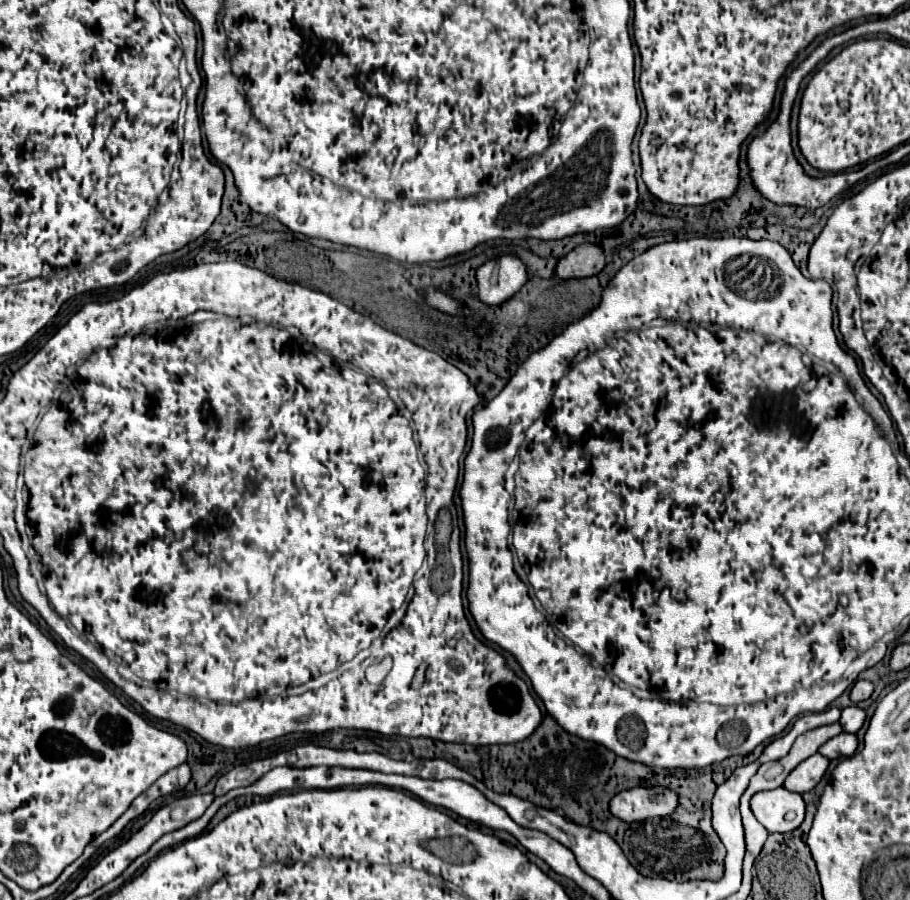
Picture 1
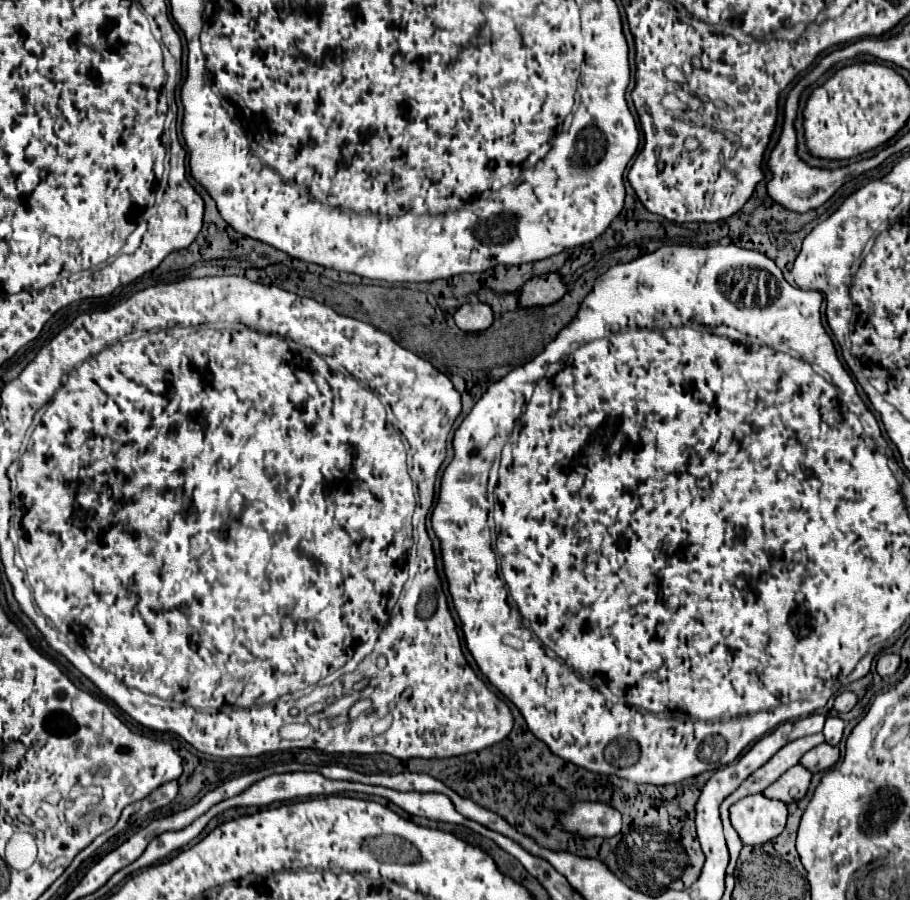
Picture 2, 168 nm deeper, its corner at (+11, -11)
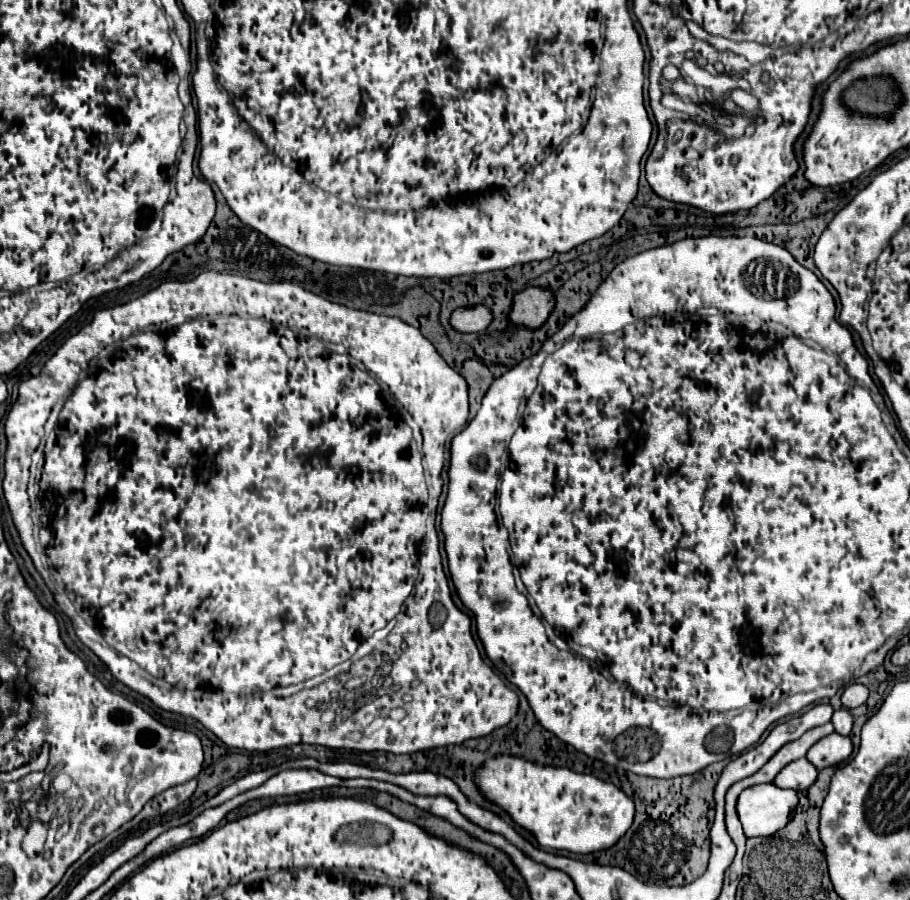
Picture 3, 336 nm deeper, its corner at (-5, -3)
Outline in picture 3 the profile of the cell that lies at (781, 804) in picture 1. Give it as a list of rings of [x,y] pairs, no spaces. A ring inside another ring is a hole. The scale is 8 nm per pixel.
[[[774,783],[754,785],[740,793],[736,811],[746,837],[768,837],[782,829],[796,811],[798,795]]]

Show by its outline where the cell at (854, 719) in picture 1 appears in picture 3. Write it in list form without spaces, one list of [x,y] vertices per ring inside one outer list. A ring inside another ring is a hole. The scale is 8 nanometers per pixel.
[[[838,709],[832,715],[832,725],[838,735],[850,735],[852,731],[852,715],[846,709]]]

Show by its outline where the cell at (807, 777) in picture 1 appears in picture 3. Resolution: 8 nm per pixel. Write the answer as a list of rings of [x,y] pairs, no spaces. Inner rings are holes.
[[[804,757],[796,759],[794,763],[788,763],[774,779],[774,785],[782,789],[794,789],[794,791],[804,791],[816,781],[818,769],[808,763]]]

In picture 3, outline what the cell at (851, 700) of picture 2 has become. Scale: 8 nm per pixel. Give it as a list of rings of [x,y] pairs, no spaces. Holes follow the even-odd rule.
[[[858,683],[846,687],[844,693],[842,693],[842,705],[844,705],[846,709],[860,707],[866,699],[868,699],[868,689],[866,689],[864,685],[858,685]]]

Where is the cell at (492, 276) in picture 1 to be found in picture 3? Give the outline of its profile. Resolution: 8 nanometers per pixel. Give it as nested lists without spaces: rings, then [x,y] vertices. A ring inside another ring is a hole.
[[[484,305],[456,309],[450,317],[450,325],[460,333],[480,333],[492,323],[492,313]]]

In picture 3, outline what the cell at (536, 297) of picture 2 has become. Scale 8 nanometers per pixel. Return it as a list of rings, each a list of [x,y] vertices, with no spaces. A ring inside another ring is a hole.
[[[528,287],[514,295],[508,321],[512,325],[522,325],[526,329],[538,329],[546,323],[552,309],[554,309],[554,295],[550,291]]]

